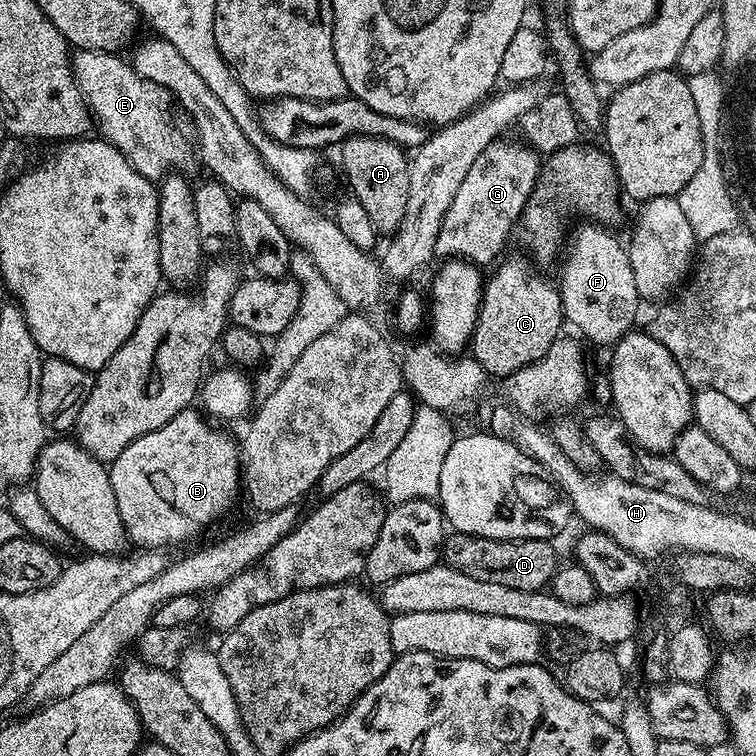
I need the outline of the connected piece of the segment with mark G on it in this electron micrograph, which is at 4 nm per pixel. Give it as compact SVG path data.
M497 138L482 154L478 154L470 174L466 174L442 226L438 230L436 256L459 258L477 266L485 266L504 248L508 235L513 235L520 215L528 205L528 199L540 179L542 160L536 149L528 147L519 139Z

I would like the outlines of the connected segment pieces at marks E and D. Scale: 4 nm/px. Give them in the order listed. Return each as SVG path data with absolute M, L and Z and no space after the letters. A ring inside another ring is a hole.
M81 48L73 51L71 57L76 85L84 101L88 103L88 111L92 113L98 132L100 128L99 135L117 148L131 162L134 170L138 170L138 174L142 174L147 180L159 182L173 170L184 170L194 160L194 148L189 137L187 140L183 130L172 121L174 101L166 89L142 78L132 69L127 59L119 60L121 57L117 53Z
M453 531L445 535L442 560L454 570L478 578L478 582L499 582L511 589L538 591L547 589L556 575L558 561L554 545L552 540L495 540Z

